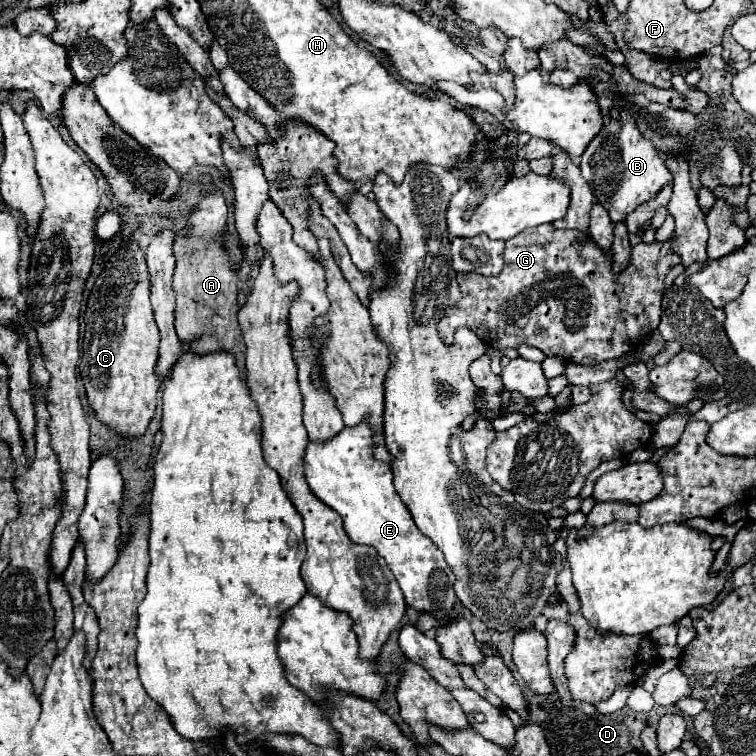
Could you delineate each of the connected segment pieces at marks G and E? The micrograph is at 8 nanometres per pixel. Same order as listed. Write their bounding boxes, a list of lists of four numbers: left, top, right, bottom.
[[437,224,681,364],[305,422,457,624]]

